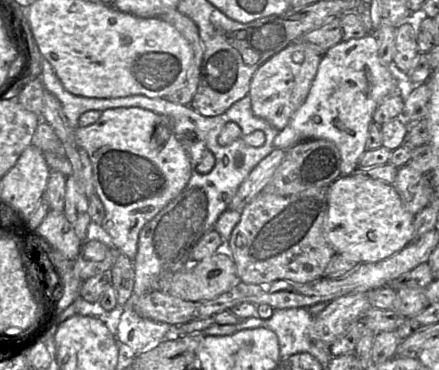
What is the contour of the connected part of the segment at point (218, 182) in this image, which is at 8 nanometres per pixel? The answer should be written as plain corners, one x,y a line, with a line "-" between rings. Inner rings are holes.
42,58
41,60
41,82
44,88
53,94
61,103
63,112
72,127
77,127
79,117
86,111
97,110
103,112
112,108
139,107
150,110
156,114
166,116
171,122
173,132
185,148
191,162
191,177
183,191
164,207
152,220
150,220
140,231
138,238
138,249
133,265
135,270
135,282
133,294
127,303
122,307
122,314
118,324
118,337
128,345
134,352
144,352
162,342
173,334
173,328
170,324
157,322
140,316
135,310
136,300
146,293
160,291
160,280
167,275
186,269
189,264
189,257
192,249
198,241
209,230
214,228
219,216
228,208
230,201
236,194
239,186
247,178
251,170
274,149
274,138
279,133
266,120
257,117
251,106
249,94
235,102
224,113
214,117
206,117
199,114
189,105
175,104
167,98
149,98
143,95
133,95
120,98
88,98
74,95
68,92
60,82
50,63
-
227,123
235,123
241,129
241,136
234,139
230,144
222,146
218,143
218,137
-
255,131
261,131
265,135
265,142
258,147
250,146
246,143
245,137
253,134

